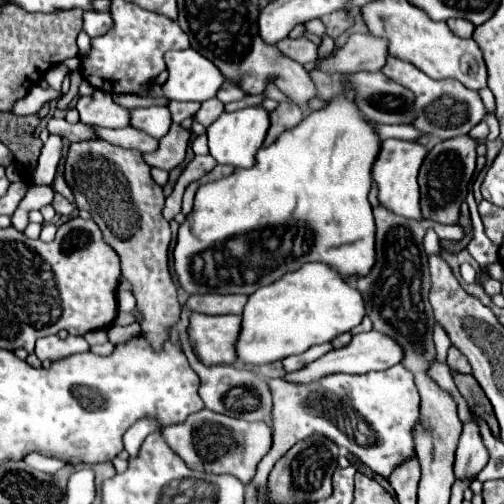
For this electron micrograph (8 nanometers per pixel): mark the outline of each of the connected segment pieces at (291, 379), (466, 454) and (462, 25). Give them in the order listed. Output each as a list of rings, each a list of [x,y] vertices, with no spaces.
[[[368,331],[368,333],[360,333],[360,335],[354,335],[352,341],[342,347],[342,349],[332,349],[328,351],[324,357],[318,357],[316,361],[312,361],[310,365],[306,365],[304,369],[298,369],[298,371],[292,371],[292,373],[286,373],[282,379],[288,381],[288,383],[304,383],[308,385],[310,381],[316,381],[316,379],[322,379],[322,377],[328,377],[332,373],[368,373],[368,371],[384,371],[396,363],[402,361],[402,349],[396,341],[392,341],[390,337],[382,335],[382,333],[376,333],[376,331]]]
[[[472,413],[472,419],[462,423],[462,435],[456,447],[456,477],[476,477],[488,463],[488,449],[480,437],[478,415]]]
[[[448,19],[446,23],[452,29],[452,33],[458,35],[458,37],[470,37],[472,31],[474,31],[474,25],[466,19]]]

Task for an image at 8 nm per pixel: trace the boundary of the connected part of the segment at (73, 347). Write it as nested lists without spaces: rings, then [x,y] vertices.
[[[50,335],[50,337],[42,337],[36,341],[36,355],[42,361],[86,352],[89,348],[87,341],[80,336],[69,335],[66,339],[58,339],[56,335]]]

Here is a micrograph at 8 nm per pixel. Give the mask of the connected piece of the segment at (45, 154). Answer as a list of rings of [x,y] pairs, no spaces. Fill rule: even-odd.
[[[50,135],[50,139],[44,143],[40,151],[40,159],[36,169],[32,171],[32,185],[50,185],[56,173],[56,167],[60,163],[60,149],[62,149],[62,139],[58,135]]]

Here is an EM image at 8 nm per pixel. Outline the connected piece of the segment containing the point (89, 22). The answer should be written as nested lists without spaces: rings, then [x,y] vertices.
[[[86,11],[84,13],[84,25],[82,29],[94,39],[94,37],[100,37],[104,35],[112,25],[112,19],[110,19],[110,13],[98,13],[98,11]]]

